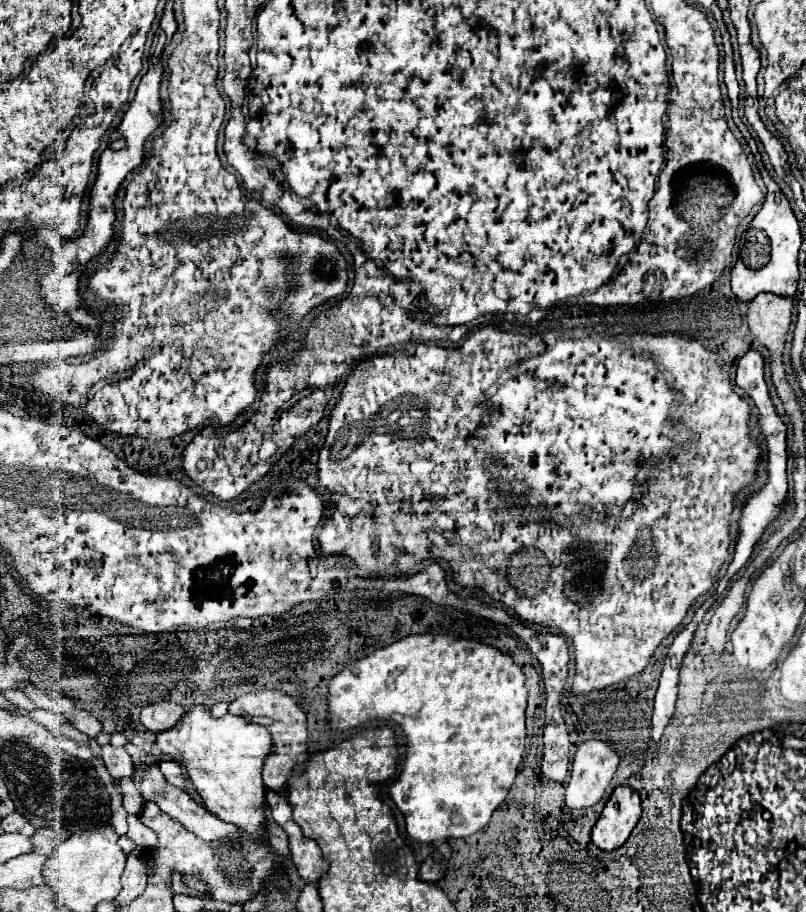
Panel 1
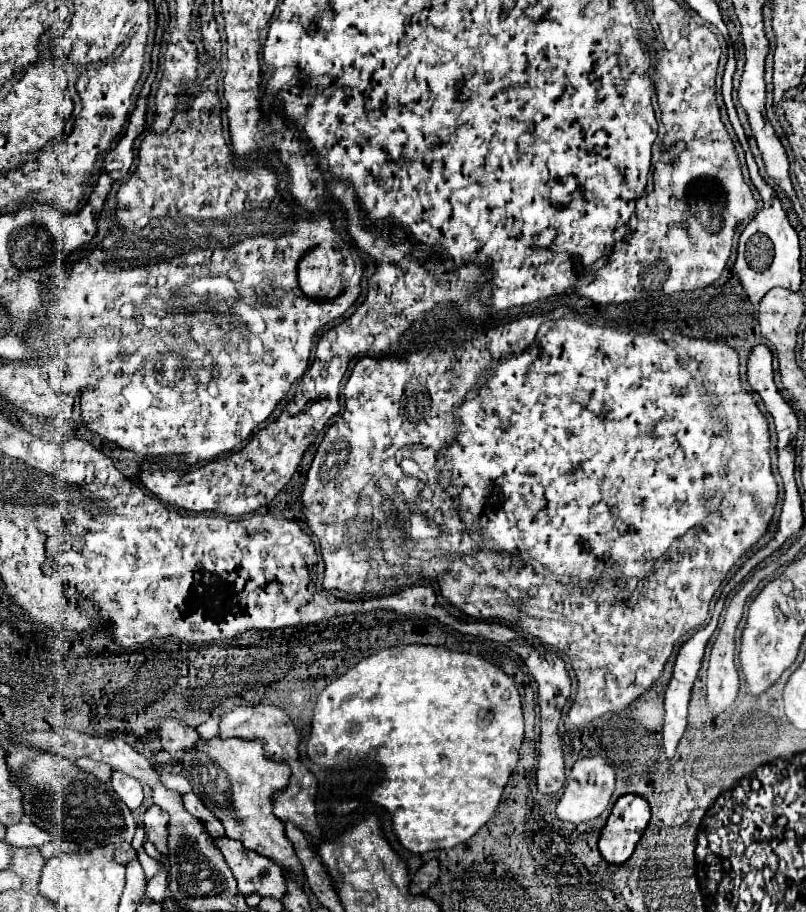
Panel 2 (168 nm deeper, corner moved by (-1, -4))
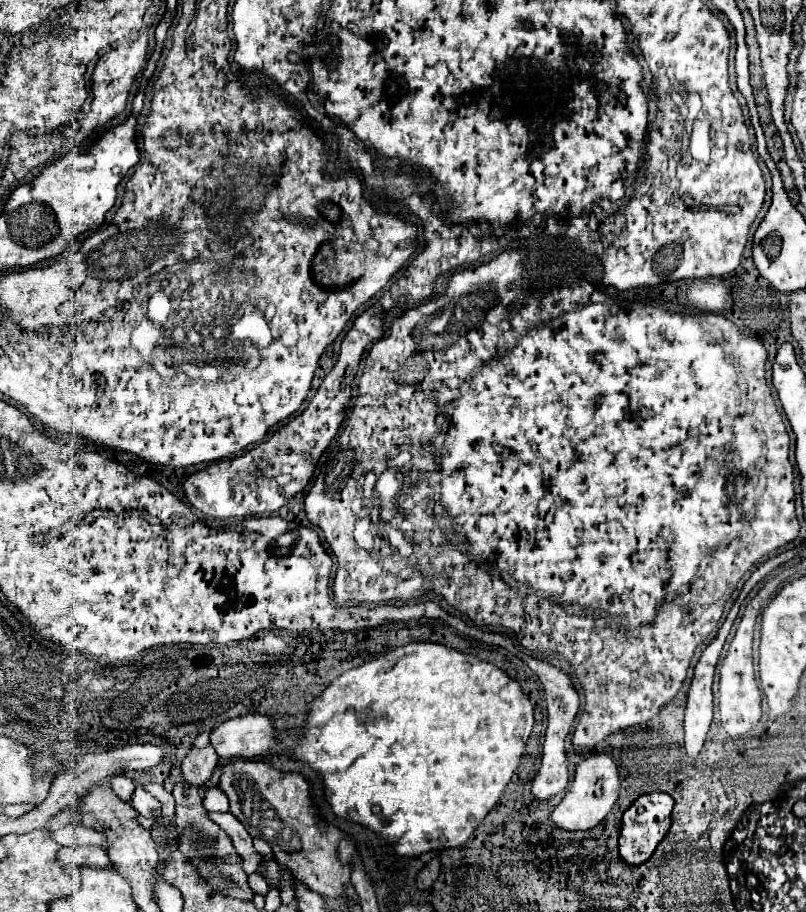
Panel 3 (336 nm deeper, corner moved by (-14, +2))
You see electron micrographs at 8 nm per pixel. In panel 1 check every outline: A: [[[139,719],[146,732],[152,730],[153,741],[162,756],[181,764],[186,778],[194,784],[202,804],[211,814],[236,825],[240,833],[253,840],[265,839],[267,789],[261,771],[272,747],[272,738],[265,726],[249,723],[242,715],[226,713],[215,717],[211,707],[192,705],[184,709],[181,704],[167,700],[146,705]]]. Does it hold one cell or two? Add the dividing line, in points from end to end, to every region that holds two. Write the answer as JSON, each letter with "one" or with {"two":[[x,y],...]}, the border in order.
{"A":{"two":[[185,709],[172,727],[157,731],[153,735]]}}

